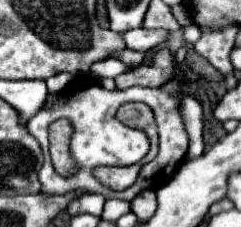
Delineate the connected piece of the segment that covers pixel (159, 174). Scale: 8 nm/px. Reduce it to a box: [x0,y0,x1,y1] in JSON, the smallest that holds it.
[98,79,188,201]

